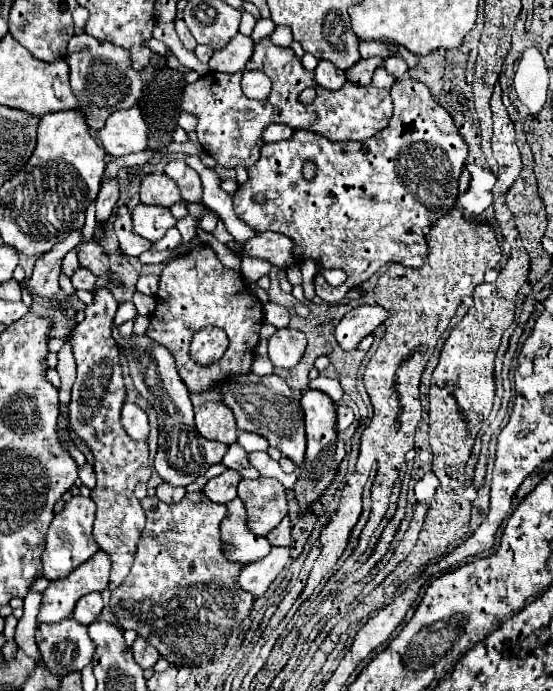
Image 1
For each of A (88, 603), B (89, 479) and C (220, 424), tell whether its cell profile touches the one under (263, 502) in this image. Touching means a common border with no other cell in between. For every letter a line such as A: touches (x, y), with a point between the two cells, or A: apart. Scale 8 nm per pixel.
A: apart
B: apart
C: apart

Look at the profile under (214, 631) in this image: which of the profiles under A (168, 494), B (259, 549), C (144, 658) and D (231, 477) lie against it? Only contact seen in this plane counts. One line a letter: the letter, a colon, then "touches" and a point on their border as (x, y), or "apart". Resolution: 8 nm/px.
A: touches (169, 503)
B: touches (221, 541)
C: touches (150, 644)
D: touches (211, 500)

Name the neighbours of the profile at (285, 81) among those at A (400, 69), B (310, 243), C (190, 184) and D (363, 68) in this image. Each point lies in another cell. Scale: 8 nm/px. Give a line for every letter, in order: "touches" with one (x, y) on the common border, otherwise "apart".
A: touches (389, 73)
B: touches (356, 141)
C: apart
D: touches (369, 82)

